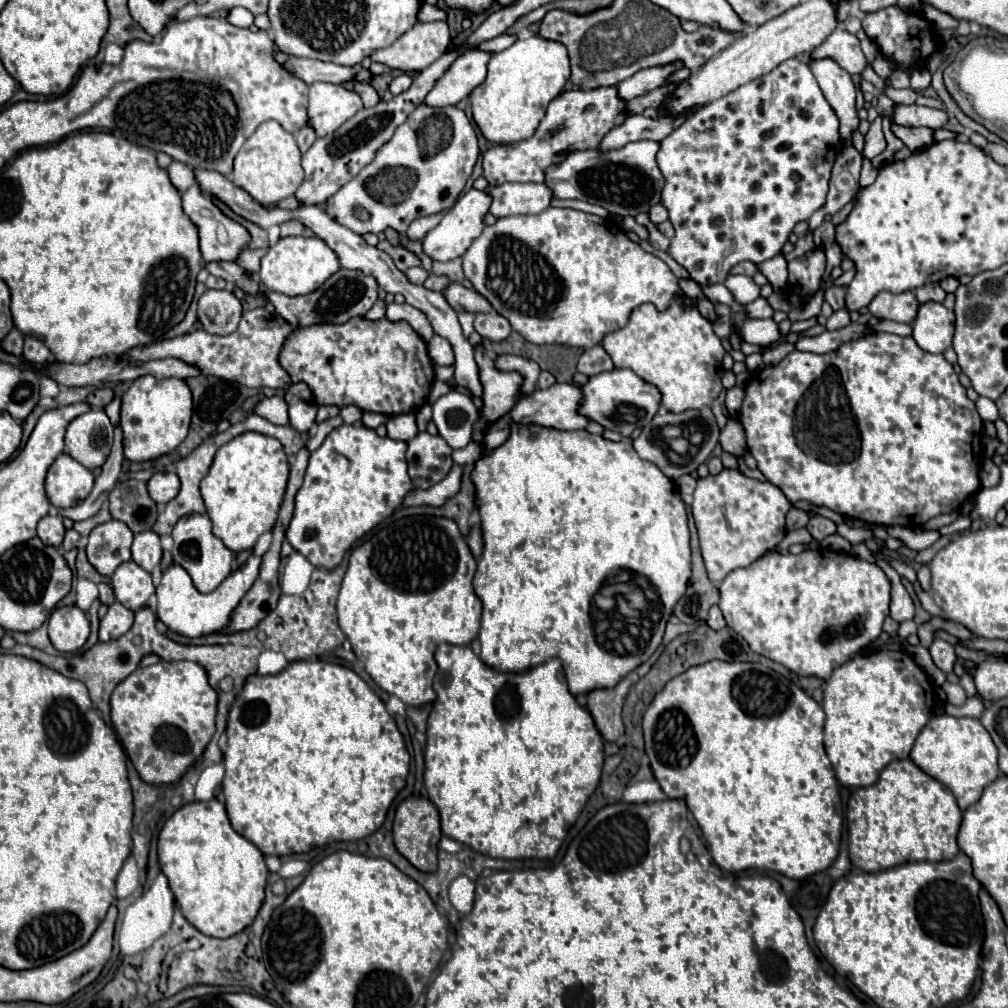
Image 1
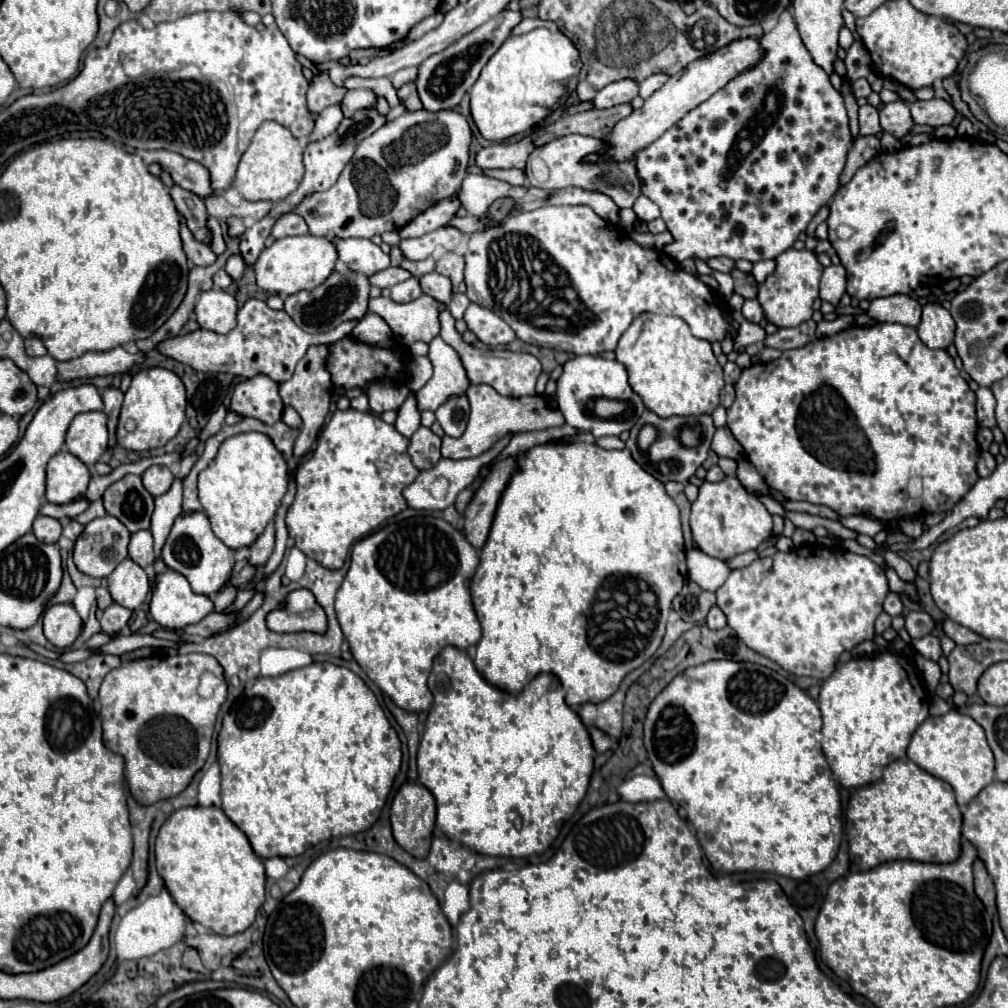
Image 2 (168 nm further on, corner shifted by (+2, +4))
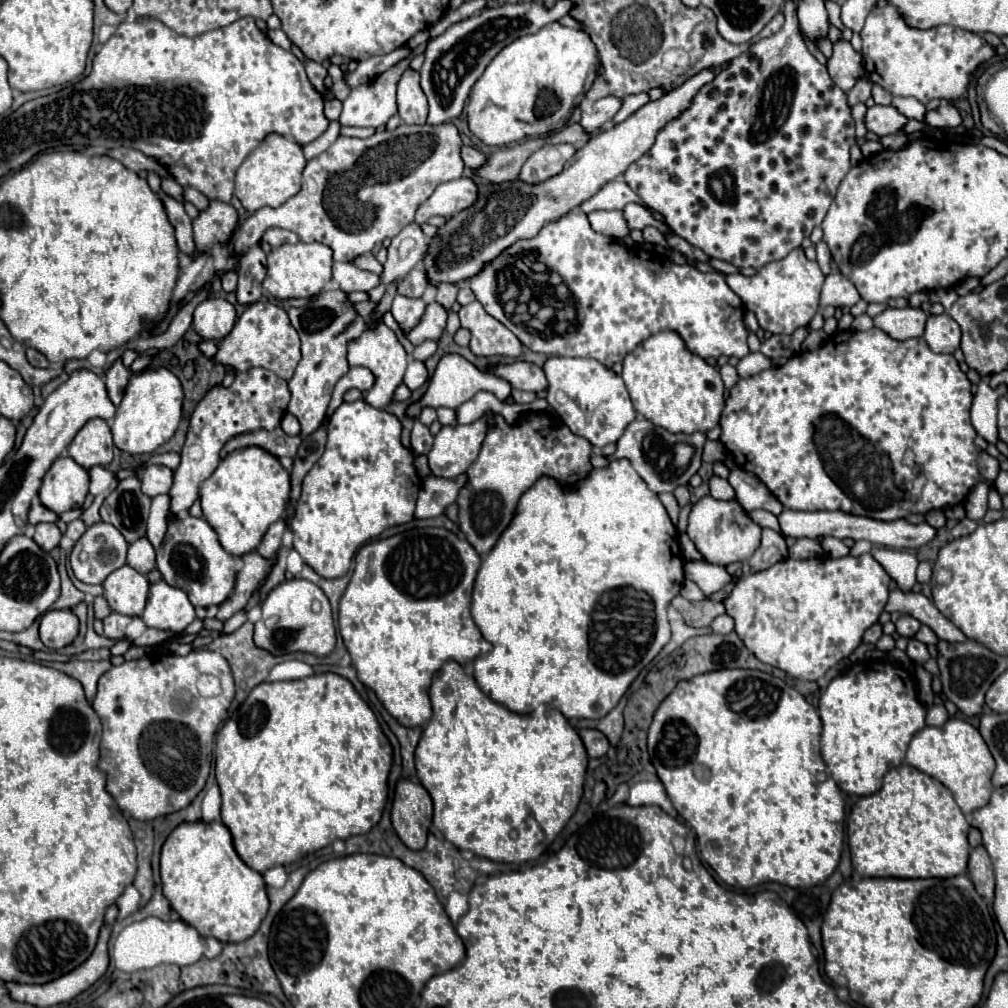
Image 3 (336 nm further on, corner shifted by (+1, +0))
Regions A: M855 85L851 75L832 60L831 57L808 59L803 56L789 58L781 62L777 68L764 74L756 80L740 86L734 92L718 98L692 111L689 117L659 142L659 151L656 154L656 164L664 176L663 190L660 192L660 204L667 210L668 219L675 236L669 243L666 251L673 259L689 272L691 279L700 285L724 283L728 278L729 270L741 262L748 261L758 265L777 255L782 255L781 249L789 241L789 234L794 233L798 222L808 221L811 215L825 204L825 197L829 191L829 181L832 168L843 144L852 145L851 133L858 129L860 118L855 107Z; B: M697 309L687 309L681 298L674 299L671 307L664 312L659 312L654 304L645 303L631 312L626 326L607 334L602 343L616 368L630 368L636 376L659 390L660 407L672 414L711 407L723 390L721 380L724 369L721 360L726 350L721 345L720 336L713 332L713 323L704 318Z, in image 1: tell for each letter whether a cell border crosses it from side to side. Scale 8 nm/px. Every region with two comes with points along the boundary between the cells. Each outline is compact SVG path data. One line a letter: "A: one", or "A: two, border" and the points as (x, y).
A: two, border (806, 58), (807, 66), (814, 75), (822, 95), (838, 118), (838, 132), (843, 143)
B: one

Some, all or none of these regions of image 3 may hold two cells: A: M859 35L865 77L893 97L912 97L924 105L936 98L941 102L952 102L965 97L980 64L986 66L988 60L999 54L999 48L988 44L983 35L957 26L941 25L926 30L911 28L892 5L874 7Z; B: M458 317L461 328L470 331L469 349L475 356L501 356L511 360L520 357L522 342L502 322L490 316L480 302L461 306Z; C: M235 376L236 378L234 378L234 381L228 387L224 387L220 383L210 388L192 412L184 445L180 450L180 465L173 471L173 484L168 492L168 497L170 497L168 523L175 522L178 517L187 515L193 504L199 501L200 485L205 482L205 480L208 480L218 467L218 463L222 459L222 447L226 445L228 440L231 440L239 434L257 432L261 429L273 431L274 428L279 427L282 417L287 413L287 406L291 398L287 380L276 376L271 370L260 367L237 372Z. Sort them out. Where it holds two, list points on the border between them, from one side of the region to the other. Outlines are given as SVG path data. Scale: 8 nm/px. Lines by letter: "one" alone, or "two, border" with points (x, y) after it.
A: one
B: one
C: one

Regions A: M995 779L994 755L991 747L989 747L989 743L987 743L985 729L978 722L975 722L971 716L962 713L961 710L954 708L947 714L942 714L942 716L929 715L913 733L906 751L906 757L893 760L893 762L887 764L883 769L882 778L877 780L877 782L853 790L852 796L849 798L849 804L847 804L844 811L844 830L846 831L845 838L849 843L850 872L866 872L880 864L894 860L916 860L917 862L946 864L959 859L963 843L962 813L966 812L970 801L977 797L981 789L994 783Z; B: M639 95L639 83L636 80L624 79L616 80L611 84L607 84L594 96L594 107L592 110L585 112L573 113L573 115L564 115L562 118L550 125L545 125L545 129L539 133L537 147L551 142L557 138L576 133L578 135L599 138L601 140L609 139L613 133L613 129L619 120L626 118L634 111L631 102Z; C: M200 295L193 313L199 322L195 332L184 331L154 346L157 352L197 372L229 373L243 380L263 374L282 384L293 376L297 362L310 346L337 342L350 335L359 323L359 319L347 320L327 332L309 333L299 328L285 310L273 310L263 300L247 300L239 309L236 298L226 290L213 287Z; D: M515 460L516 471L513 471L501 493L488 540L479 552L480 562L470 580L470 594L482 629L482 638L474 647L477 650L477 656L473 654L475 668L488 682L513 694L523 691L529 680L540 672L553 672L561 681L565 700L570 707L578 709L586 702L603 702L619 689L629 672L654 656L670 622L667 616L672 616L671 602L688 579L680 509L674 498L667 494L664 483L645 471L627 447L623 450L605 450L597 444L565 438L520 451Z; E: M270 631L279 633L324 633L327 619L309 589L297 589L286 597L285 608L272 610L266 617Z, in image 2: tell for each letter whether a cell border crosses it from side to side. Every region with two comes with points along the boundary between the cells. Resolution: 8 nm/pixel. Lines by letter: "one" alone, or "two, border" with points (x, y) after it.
A: two, border (906, 757), (926, 771), (946, 781), (950, 785), (956, 804), (962, 812)
B: two, border (630, 103), (618, 103), (611, 107), (594, 107)
C: two, border (238, 308), (235, 318), (236, 323), (226, 333), (217, 333), (210, 329), (197, 327)
D: one
E: one

